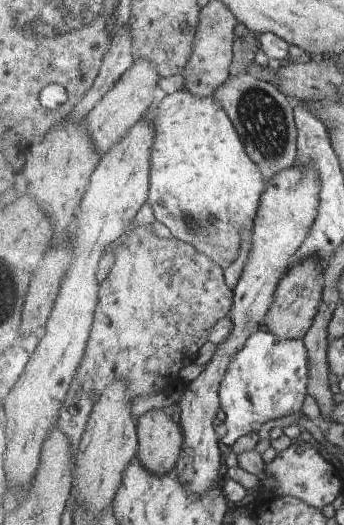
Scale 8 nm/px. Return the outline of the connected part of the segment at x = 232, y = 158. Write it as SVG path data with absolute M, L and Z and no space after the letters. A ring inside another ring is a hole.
M188 90L163 94L146 114L156 127L156 142L150 156L148 203L154 220L168 228L172 237L193 244L224 270L234 270L248 236L253 236L255 216L268 182L260 167L248 156L239 130L222 103L213 96L203 97Z

